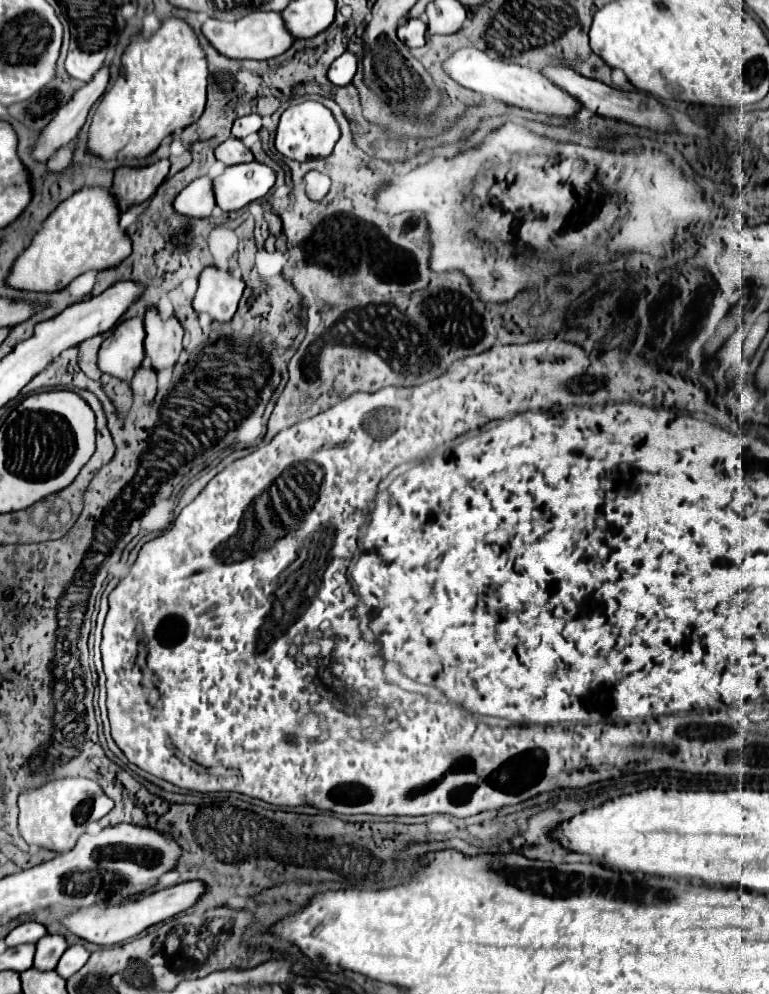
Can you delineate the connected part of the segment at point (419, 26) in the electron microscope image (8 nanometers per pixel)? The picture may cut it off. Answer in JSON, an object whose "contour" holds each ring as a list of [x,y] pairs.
{"contour":[[[409,18],[409,20],[397,30],[397,36],[399,36],[409,48],[419,48],[419,46],[425,46],[425,42],[427,42],[425,32],[427,32],[427,24],[425,24],[425,22],[421,22],[419,18]]]}

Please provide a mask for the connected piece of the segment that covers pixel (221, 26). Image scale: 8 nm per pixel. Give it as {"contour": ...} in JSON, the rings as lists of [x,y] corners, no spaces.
{"contour":[[[261,10],[241,16],[233,22],[211,18],[203,24],[203,34],[225,56],[251,58],[251,60],[267,60],[267,58],[279,56],[285,50],[289,50],[291,44],[295,42],[293,34],[287,30],[287,24],[279,12],[261,12]]]}

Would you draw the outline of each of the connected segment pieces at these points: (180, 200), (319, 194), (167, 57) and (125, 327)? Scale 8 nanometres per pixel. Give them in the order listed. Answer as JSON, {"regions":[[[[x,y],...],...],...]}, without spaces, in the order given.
{"regions":[[[[209,176],[193,180],[175,198],[175,210],[185,216],[209,216],[213,208],[215,208],[215,192],[213,192],[213,180]]],[[[311,170],[305,174],[305,186],[307,186],[307,196],[311,200],[321,200],[327,196],[331,188],[331,178],[319,170]]],[[[167,18],[161,28],[149,36],[135,34],[121,56],[121,72],[109,94],[103,96],[91,128],[89,128],[89,150],[103,158],[145,158],[149,156],[163,138],[171,136],[177,128],[193,124],[205,108],[207,94],[207,58],[199,44],[197,32],[183,18]]],[[[141,318],[125,320],[115,332],[101,344],[97,366],[103,374],[109,374],[121,382],[131,384],[135,370],[141,366],[145,326]]]]}

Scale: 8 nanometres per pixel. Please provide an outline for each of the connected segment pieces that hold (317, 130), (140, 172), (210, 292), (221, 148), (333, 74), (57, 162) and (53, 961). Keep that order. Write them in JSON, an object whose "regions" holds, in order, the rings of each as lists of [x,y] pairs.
{"regions":[[[[305,100],[301,104],[289,106],[279,120],[279,128],[277,128],[277,136],[275,136],[275,148],[293,160],[309,160],[309,158],[325,158],[333,152],[335,142],[339,140],[341,132],[339,132],[339,124],[335,120],[335,116],[331,114],[329,108],[325,108],[321,102],[315,100]]],[[[167,158],[143,168],[129,168],[129,166],[117,168],[113,192],[119,196],[121,210],[127,210],[129,206],[151,198],[157,186],[165,180],[167,172],[169,172]]],[[[205,268],[199,276],[199,290],[193,308],[197,314],[209,314],[215,322],[229,322],[237,312],[243,290],[243,280],[235,280],[231,272]]],[[[229,138],[223,144],[219,144],[215,148],[215,156],[225,166],[233,166],[233,164],[239,164],[239,162],[251,162],[251,160],[255,160],[253,152],[239,138]]],[[[343,52],[329,68],[329,80],[337,86],[347,86],[357,72],[357,54],[355,52]]],[[[73,138],[71,142],[63,144],[63,146],[59,148],[59,152],[55,152],[55,154],[47,160],[47,166],[49,166],[51,170],[63,170],[63,168],[71,162],[71,158],[73,158],[73,150],[75,150],[77,142],[79,142],[79,138]]],[[[45,936],[43,940],[37,942],[37,952],[35,952],[35,962],[33,968],[37,970],[55,970],[59,958],[67,950],[67,942],[63,936]]]]}

